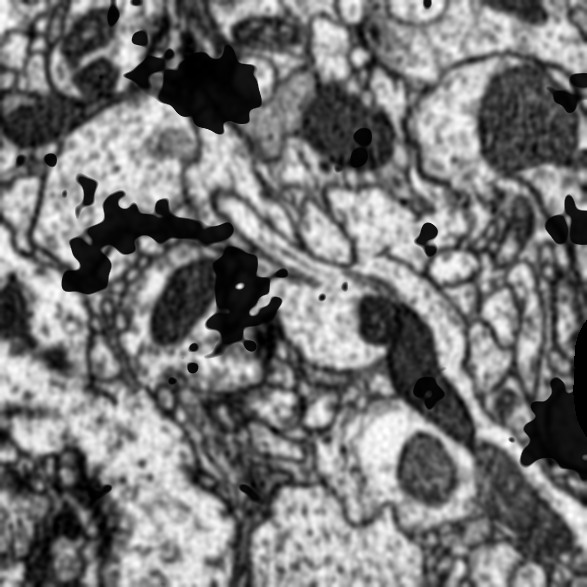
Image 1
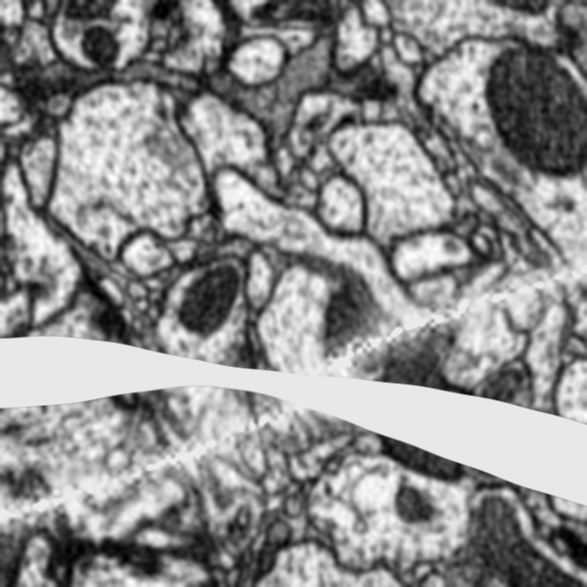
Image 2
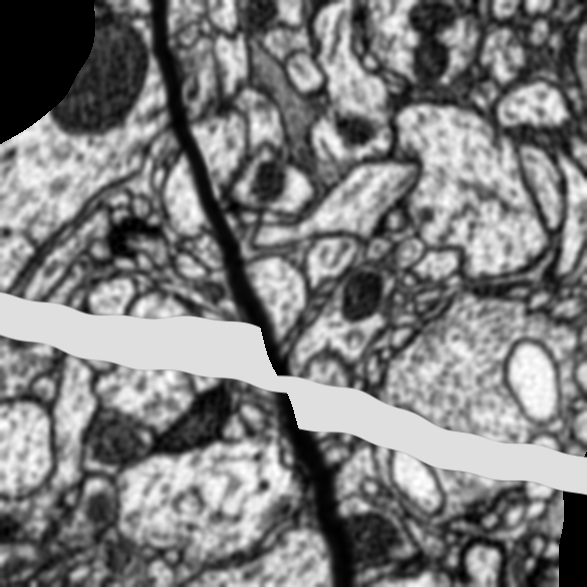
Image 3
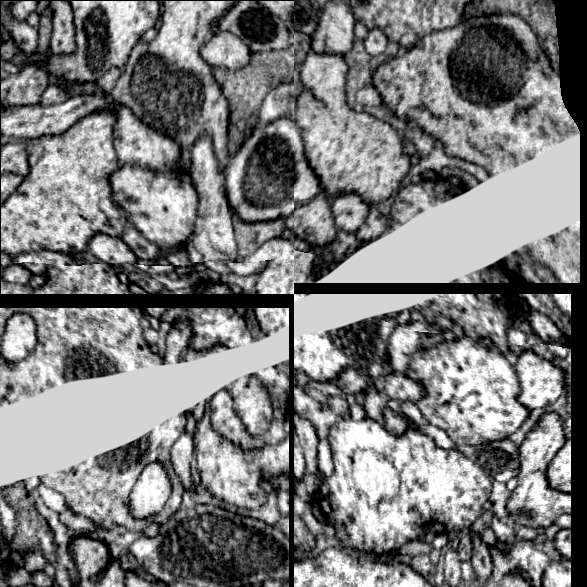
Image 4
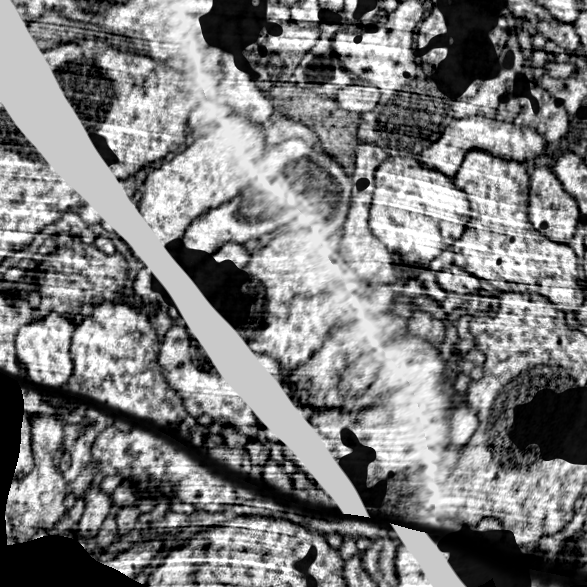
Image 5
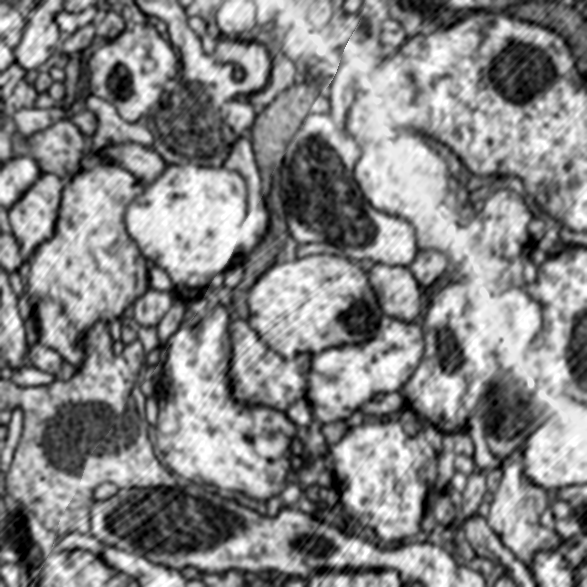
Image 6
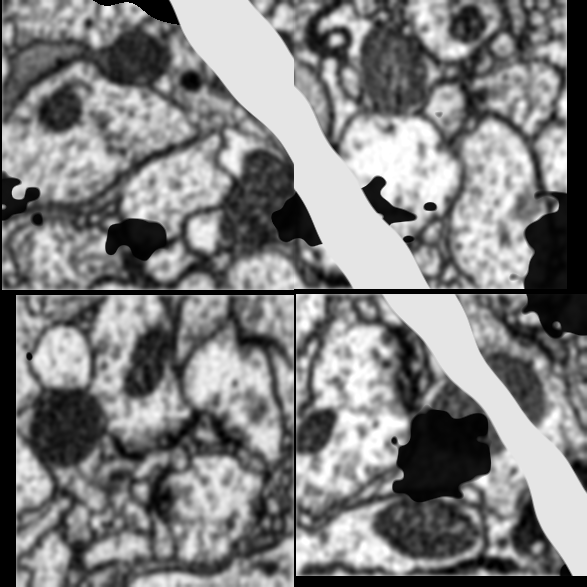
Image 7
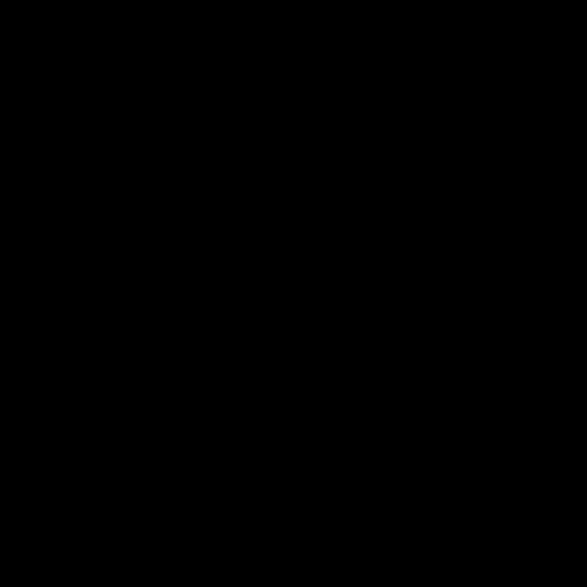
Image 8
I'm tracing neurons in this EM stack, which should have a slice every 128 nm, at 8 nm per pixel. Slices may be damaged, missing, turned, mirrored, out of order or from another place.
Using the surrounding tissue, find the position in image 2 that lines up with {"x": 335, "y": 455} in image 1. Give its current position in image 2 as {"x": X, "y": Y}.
{"x": 324, "y": 503}

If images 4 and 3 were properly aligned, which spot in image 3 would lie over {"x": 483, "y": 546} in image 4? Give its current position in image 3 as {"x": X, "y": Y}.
{"x": 105, "y": 561}

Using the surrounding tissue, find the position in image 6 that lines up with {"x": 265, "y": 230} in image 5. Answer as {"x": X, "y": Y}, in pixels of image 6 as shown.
{"x": 350, "y": 245}

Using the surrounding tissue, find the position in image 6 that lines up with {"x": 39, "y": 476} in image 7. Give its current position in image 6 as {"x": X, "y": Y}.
{"x": 527, "y": 454}

